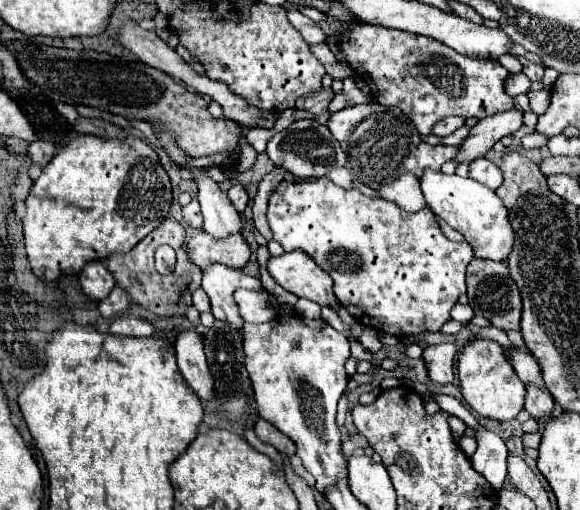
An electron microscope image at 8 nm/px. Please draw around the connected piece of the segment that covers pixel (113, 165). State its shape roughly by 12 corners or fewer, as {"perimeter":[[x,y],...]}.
{"perimeter":[[80,134],[26,196],[54,282],[168,218],[170,178],[128,134]]}

